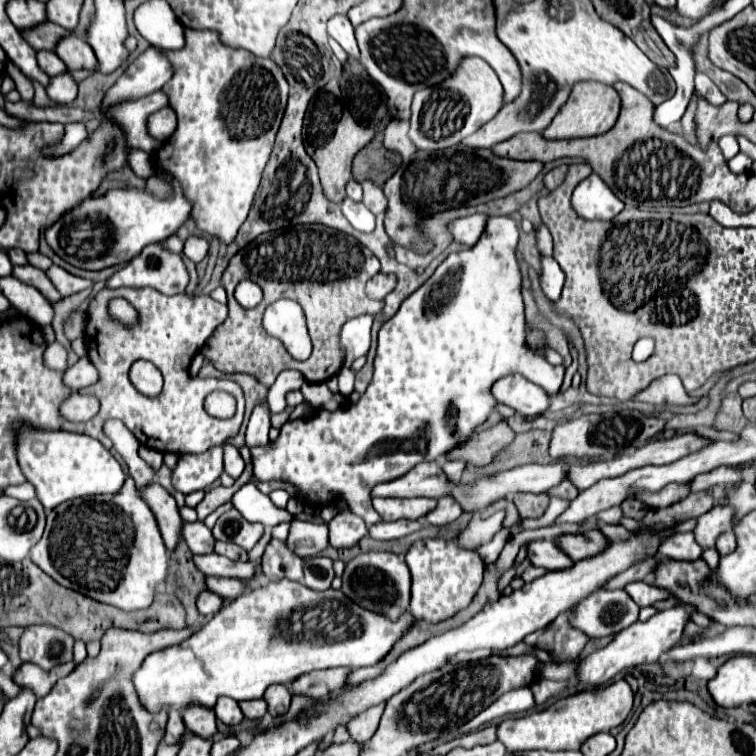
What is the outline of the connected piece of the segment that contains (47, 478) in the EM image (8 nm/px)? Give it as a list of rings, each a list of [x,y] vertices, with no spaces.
[[[22,426],[18,430],[16,452],[24,476],[36,486],[38,500],[46,510],[52,510],[72,498],[116,494],[116,490],[120,490],[126,480],[126,474],[122,472],[116,458],[90,436],[72,432],[42,432]]]

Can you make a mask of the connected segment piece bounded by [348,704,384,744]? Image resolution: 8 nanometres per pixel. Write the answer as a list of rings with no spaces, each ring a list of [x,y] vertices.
[[[384,704],[380,706],[374,706],[374,708],[368,708],[366,712],[358,714],[350,724],[348,724],[348,732],[350,732],[350,738],[358,744],[364,744],[372,738],[372,734],[376,732],[378,728],[378,722],[380,722],[380,716],[384,712]]]

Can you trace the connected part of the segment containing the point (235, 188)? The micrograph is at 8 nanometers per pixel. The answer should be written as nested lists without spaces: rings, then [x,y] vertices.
[[[186,28],[184,48],[166,54],[172,58],[174,76],[168,80],[168,84],[164,84],[162,90],[178,116],[178,128],[158,150],[158,154],[152,156],[152,160],[156,170],[166,170],[182,182],[184,194],[194,204],[192,218],[196,220],[198,228],[218,236],[228,246],[234,242],[240,226],[248,218],[264,166],[272,154],[276,132],[286,110],[288,82],[276,62],[270,58],[258,58],[242,48],[224,46],[224,42],[220,42],[220,34],[214,30]]]

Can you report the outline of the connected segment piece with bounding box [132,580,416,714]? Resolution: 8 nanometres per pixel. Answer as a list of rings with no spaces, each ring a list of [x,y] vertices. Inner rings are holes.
[[[278,580],[270,582],[268,588],[252,590],[250,594],[244,594],[224,606],[202,630],[194,632],[188,638],[188,644],[168,646],[154,652],[152,656],[146,656],[144,664],[132,674],[132,684],[136,686],[136,694],[142,706],[150,714],[160,714],[162,710],[170,710],[172,706],[184,710],[184,706],[190,704],[208,706],[212,710],[222,696],[230,696],[236,702],[256,700],[264,696],[268,686],[290,684],[298,676],[312,670],[338,666],[374,666],[414,624],[416,618],[412,616],[412,612],[404,612],[396,622],[392,622],[390,618],[384,618],[384,614],[372,614],[370,610],[352,604],[352,600],[346,598],[342,590],[330,588],[326,592],[316,592],[300,582]]]

